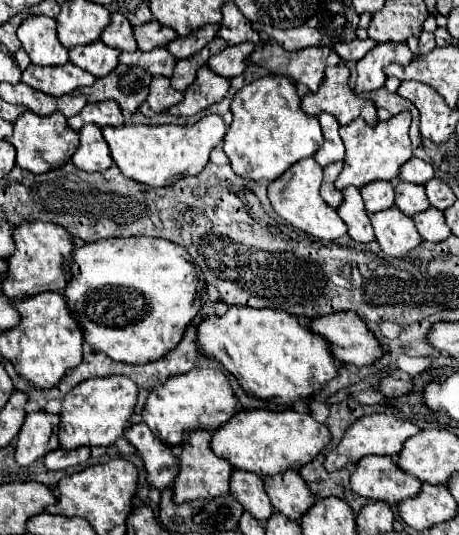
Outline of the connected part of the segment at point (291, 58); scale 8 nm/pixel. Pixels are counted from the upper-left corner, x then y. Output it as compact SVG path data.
M269 39L249 55L249 61L269 69L275 75L285 75L295 83L303 83L315 91L323 81L325 67L337 65L339 55L329 47L299 49L299 53L289 53Z

